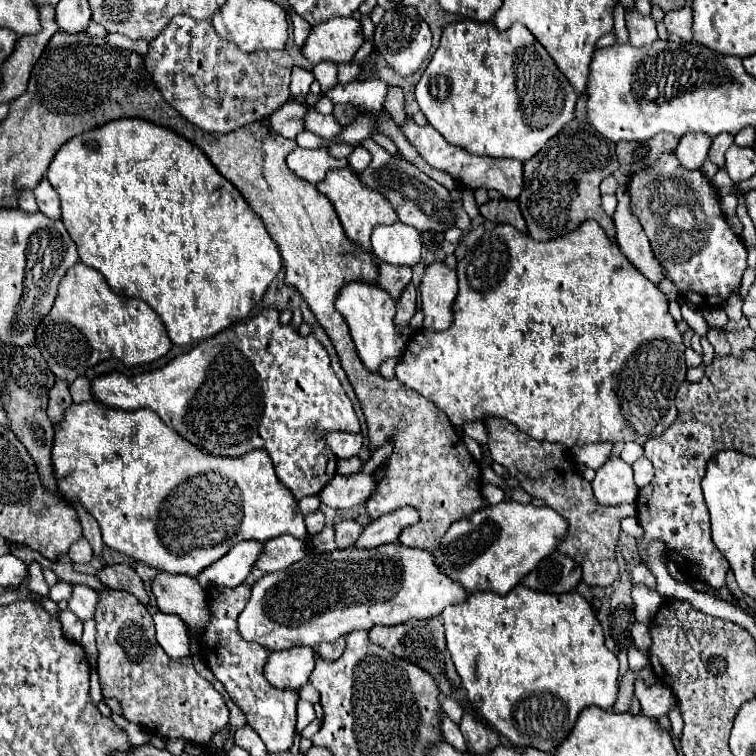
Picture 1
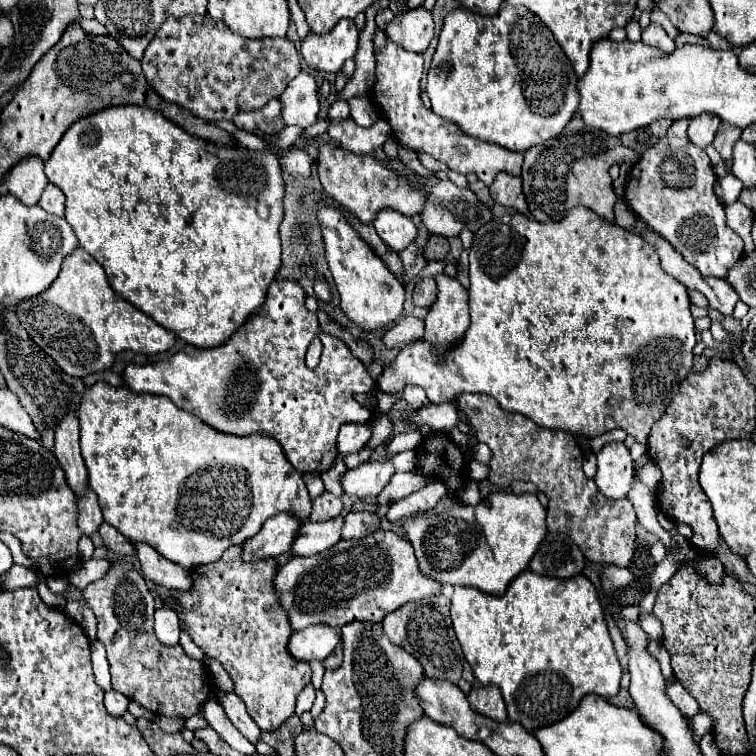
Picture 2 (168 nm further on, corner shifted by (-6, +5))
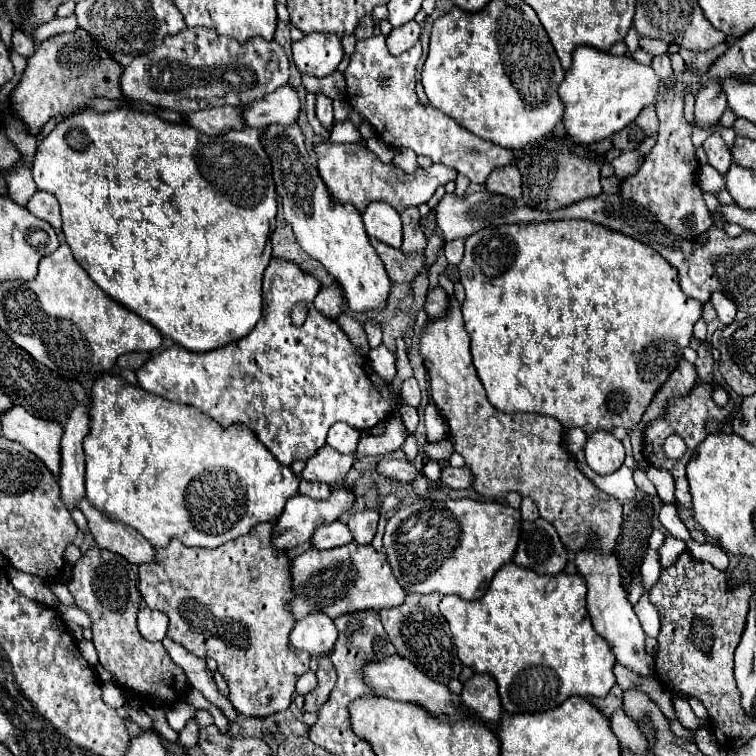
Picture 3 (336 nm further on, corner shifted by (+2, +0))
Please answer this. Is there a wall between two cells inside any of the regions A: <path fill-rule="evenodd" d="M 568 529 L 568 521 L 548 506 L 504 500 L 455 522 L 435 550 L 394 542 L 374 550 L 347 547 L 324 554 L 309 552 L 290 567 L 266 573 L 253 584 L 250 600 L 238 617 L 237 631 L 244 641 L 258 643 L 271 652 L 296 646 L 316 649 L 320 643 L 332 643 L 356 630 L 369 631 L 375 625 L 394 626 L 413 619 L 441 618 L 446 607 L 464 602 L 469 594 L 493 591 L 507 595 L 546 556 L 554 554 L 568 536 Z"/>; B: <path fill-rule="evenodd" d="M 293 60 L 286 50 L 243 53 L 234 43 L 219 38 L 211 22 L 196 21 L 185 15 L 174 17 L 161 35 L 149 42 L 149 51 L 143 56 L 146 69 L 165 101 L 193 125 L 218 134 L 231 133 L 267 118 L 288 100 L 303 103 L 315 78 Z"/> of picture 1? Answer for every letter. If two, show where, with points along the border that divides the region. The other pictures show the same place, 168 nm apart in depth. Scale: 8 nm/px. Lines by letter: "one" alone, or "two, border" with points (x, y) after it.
A: two, border (431, 550), (436, 565), (451, 578), (457, 580), (469, 593)
B: two, border (295, 65), (290, 72), (289, 92), (292, 98)

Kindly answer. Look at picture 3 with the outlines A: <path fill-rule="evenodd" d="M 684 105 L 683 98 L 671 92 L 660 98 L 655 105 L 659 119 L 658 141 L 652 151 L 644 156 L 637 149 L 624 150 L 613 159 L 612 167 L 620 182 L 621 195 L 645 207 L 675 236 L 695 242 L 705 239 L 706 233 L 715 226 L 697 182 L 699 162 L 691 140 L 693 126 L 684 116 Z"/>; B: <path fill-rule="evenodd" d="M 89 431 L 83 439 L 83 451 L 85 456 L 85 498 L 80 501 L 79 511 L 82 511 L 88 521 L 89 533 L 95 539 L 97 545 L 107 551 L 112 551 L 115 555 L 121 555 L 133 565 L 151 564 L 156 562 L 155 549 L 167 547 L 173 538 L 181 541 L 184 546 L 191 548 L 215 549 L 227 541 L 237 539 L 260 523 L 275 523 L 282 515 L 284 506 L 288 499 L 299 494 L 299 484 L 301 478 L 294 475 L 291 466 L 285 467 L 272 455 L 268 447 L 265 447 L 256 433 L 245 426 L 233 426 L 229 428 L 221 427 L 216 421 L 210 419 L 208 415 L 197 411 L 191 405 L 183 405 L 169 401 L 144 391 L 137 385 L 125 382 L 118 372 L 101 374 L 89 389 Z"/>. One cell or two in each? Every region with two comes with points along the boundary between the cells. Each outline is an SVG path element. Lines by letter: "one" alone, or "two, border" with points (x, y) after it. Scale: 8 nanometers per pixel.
A: two, border (644, 156), (637, 171), (629, 174), (620, 183)
B: two, border (84, 498), (107, 518), (122, 522), (133, 528), (155, 548)

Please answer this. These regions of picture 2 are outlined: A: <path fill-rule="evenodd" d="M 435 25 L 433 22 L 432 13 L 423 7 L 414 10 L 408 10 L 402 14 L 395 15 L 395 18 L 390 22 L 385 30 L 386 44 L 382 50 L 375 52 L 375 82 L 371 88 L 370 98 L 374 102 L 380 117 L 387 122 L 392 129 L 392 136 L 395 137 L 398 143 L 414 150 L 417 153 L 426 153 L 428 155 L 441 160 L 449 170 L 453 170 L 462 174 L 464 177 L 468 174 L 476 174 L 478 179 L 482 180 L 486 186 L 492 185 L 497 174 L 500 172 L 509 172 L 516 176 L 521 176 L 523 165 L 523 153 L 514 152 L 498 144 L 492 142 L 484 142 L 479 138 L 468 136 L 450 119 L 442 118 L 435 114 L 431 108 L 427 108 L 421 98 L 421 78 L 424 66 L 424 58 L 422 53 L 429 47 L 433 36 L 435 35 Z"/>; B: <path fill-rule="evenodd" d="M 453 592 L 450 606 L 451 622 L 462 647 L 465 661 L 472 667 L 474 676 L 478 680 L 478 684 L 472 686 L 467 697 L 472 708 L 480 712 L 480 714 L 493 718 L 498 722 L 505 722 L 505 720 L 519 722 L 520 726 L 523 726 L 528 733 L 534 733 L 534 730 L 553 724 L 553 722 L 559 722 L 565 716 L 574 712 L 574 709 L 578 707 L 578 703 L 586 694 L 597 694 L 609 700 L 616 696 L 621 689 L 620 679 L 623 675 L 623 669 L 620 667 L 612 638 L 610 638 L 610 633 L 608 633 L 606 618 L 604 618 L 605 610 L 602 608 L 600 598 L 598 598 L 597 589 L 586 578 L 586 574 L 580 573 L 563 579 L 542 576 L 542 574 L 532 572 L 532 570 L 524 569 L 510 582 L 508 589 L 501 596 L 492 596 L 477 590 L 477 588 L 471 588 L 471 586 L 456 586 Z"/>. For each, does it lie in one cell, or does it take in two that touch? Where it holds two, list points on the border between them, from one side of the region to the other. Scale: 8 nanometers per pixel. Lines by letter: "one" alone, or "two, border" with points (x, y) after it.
A: two, border (387, 39), (390, 38), (409, 51), (421, 53)
B: two, border (478, 683), (494, 684), (499, 688), (508, 719)

